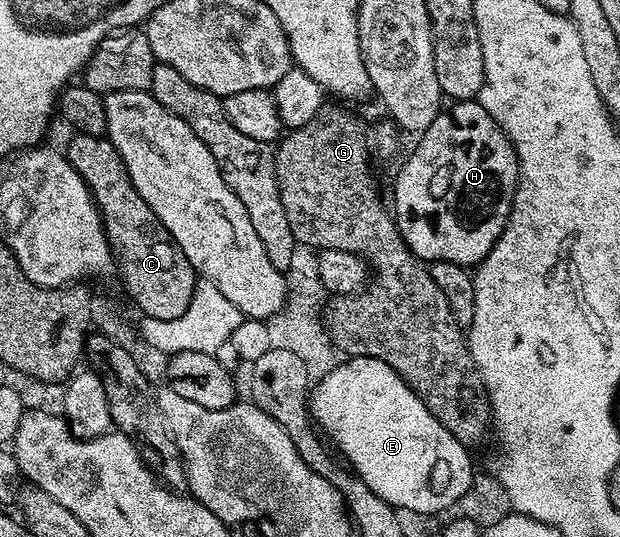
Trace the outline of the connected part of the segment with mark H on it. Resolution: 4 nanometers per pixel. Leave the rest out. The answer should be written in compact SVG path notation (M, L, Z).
M456 101L451 104L452 108L441 110L440 114L434 117L434 121L419 136L416 148L408 155L408 160L400 167L400 172L396 175L396 188L392 191L392 199L396 202L394 206L394 218L400 235L406 241L406 245L411 249L416 258L421 261L435 261L437 263L453 263L459 267L475 268L476 264L484 260L485 254L498 241L498 237L504 231L504 226L508 220L508 214L514 201L514 193L518 185L518 157L516 150L512 148L512 142L506 137L506 133L494 121L494 117L485 115L482 105L478 101Z

